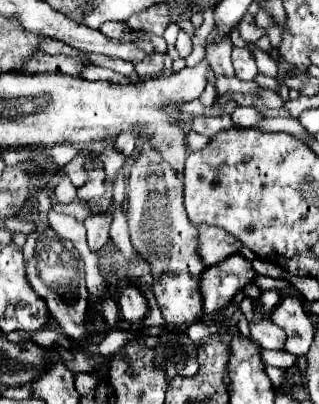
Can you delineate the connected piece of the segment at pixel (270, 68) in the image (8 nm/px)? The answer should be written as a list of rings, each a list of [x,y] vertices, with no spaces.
[[[250,43],[246,46],[247,49],[250,49],[254,53],[256,59],[256,64],[258,67],[258,72],[276,78],[278,74],[278,68],[276,63],[270,58],[269,54],[265,51],[258,49],[254,44]]]

